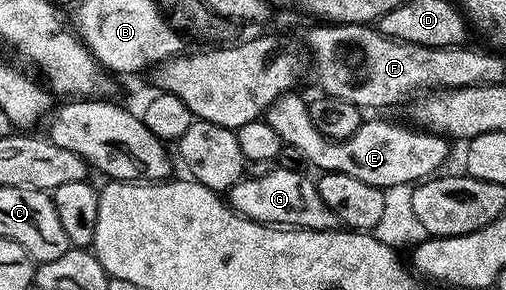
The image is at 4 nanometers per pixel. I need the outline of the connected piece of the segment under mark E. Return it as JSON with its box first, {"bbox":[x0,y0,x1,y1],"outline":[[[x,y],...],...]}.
{"bbox":[264,90,450,190],"outline":[[[291,90],[278,97],[264,113],[267,124],[280,134],[287,149],[295,148],[319,173],[335,172],[352,174],[368,186],[391,190],[397,184],[413,185],[433,177],[446,160],[450,148],[447,137],[433,132],[419,130],[417,127],[405,128],[402,124],[393,124],[390,120],[363,119],[362,124],[347,140],[329,140],[312,122],[307,101]]]}

